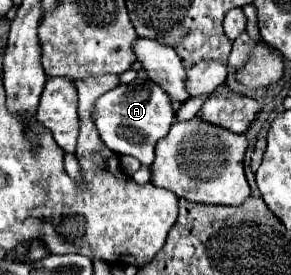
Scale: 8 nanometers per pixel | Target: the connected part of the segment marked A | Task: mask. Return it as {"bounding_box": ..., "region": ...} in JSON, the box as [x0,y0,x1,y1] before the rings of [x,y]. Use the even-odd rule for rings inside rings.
{"bounding_box":[93,79,175,183],"region":[[[135,79],[133,83],[119,85],[117,89],[111,89],[99,97],[93,119],[103,143],[111,151],[119,155],[131,155],[141,161],[141,169],[133,177],[137,177],[137,183],[147,183],[151,177],[149,167],[155,159],[155,143],[169,133],[169,127],[175,121],[175,109],[169,95],[149,79]]]}

